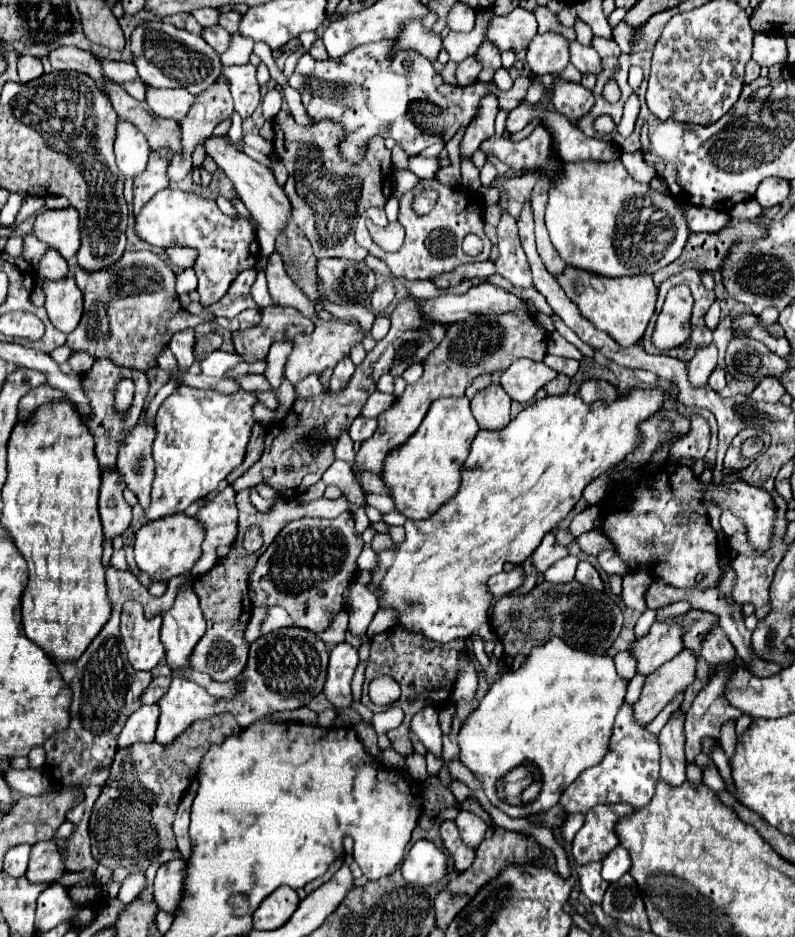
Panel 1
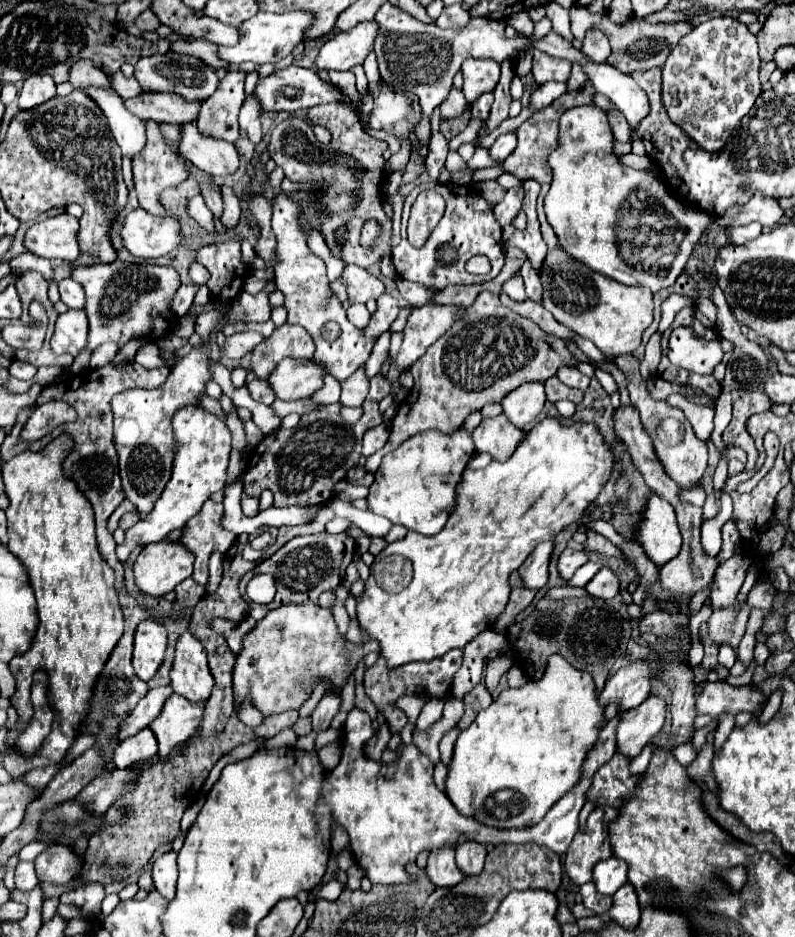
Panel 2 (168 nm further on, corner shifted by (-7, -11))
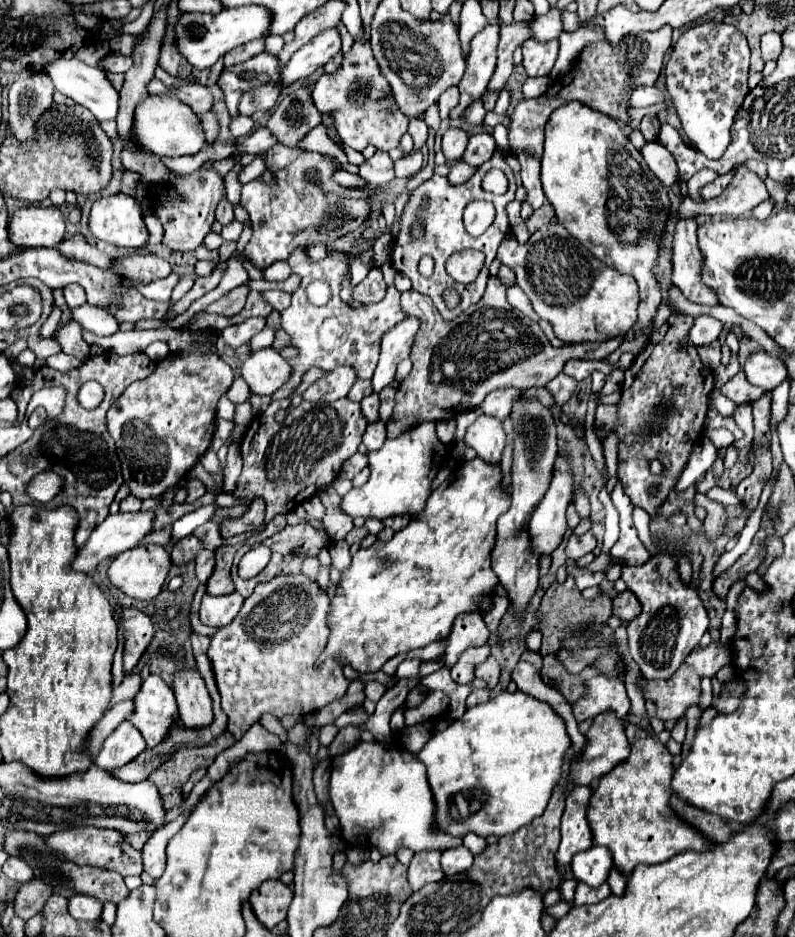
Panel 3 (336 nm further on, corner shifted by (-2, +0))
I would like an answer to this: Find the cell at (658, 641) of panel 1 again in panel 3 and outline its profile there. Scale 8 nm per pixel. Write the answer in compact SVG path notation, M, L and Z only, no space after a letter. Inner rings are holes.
M602 674L588 680L584 694L572 704L576 722L596 718L598 714L608 710L612 710L616 718L624 718L628 714L628 708L630 708L630 700L624 682L618 678L608 680Z

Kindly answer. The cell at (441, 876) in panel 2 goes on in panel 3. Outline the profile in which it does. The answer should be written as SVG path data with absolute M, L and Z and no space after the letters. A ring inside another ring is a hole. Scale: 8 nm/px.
M424 850L416 852L410 866L408 866L408 882L412 892L418 892L428 882L438 882L442 878L440 868L440 852L438 850Z

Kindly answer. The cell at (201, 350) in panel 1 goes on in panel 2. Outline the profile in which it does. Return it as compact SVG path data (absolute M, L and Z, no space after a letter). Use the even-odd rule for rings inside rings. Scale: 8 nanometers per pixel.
M239 333L231 335L223 345L223 355L229 359L241 359L243 355L251 353L251 349L263 341L263 335L259 333Z

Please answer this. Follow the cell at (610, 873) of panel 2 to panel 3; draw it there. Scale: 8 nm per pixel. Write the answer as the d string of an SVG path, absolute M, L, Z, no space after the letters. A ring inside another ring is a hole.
M592 846L578 852L572 858L570 868L578 882L584 882L588 886L600 886L606 882L612 868L612 854L604 846Z

